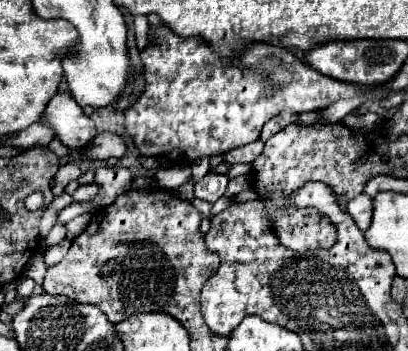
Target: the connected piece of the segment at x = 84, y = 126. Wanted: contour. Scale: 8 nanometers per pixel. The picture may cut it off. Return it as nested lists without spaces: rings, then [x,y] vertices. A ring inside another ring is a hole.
[[[57,91],[51,97],[39,123],[53,129],[55,137],[71,149],[87,145],[97,135],[91,117],[83,113],[81,105],[69,91]]]

